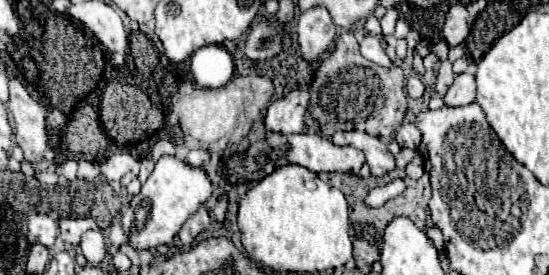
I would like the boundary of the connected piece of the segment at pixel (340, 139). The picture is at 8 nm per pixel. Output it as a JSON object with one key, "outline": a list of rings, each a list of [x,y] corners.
{"outline":[[[339,131],[333,135],[333,143],[335,145],[353,145],[357,149],[361,149],[367,157],[367,165],[371,167],[371,175],[385,175],[389,171],[395,169],[395,157],[389,153],[387,145],[383,141],[379,141],[377,137],[371,137],[367,133],[359,133],[359,131]]]}

